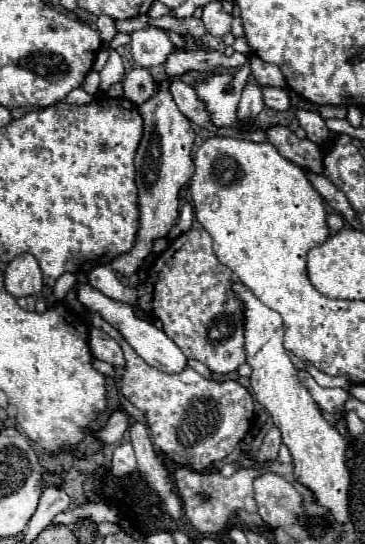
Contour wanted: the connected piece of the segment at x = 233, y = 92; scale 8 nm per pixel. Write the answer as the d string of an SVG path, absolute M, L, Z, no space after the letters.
M249 64L241 66L235 74L215 74L207 78L207 82L195 86L199 98L207 104L215 126L235 126L239 122L237 104L247 84L247 76Z

